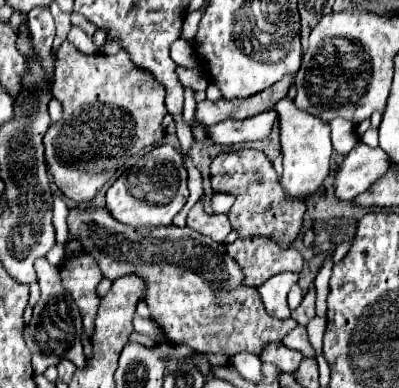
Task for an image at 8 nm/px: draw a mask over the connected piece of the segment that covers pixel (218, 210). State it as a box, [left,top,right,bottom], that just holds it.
[210,192,234,214]

